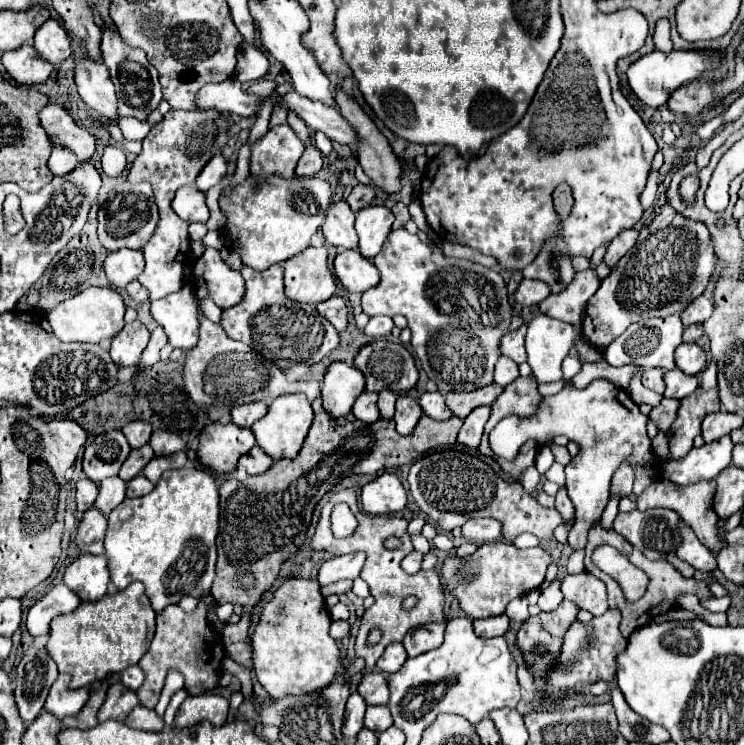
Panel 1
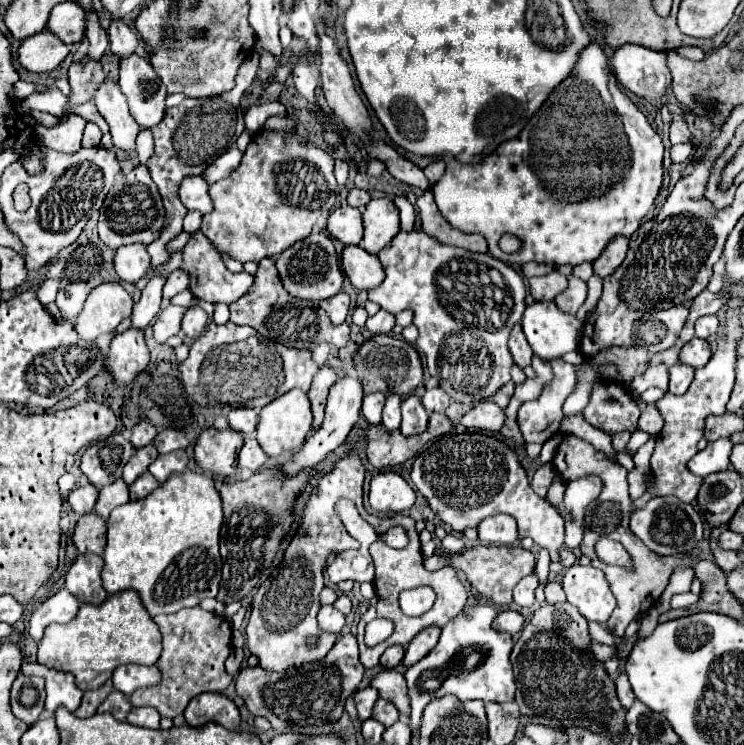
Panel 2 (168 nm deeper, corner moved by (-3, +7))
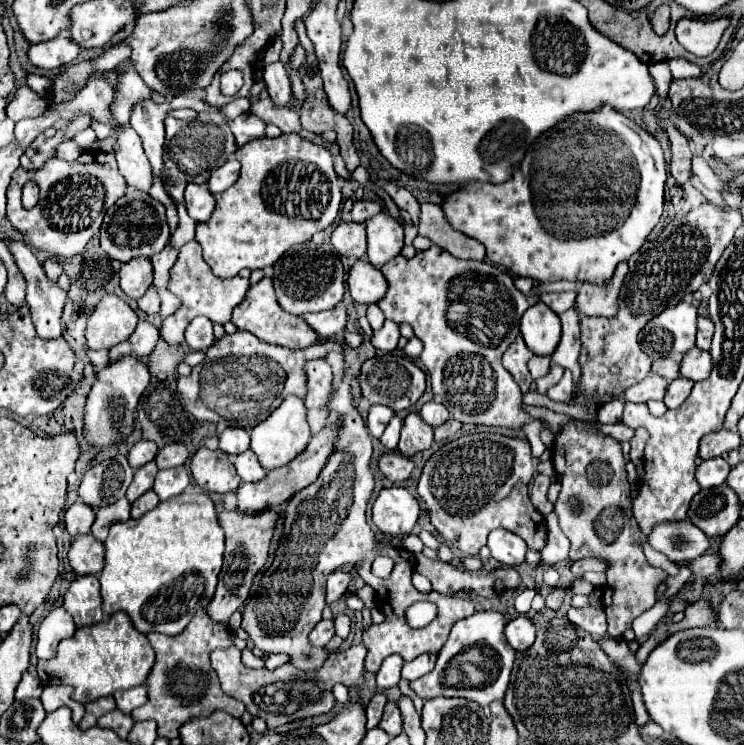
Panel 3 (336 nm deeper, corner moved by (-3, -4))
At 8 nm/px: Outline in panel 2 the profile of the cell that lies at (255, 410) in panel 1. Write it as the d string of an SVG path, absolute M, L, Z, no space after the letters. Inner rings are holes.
M232 408L228 414L228 422L232 430L248 434L248 432L254 432L258 424L258 414L254 412L254 408Z

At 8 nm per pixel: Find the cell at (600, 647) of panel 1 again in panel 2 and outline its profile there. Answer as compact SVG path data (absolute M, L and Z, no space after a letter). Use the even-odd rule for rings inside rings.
M592 640L592 644L588 644L588 652L592 652L596 660L606 662L608 658L612 658L616 654L616 646L606 646L606 644L600 644L600 642Z

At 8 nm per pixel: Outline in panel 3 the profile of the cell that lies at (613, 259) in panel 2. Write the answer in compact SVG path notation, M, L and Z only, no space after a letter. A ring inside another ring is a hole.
M620 263L608 287L592 287L592 283L582 283L574 309L586 317L616 317L620 287L628 275L628 263Z

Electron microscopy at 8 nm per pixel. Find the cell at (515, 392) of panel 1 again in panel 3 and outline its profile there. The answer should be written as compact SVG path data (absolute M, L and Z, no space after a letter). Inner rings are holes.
M534 355L534 357L530 359L528 367L530 367L530 373L532 373L534 379L544 377L544 375L548 373L548 369L550 369L550 357L546 357L546 355L544 355L544 357L542 357L542 355Z

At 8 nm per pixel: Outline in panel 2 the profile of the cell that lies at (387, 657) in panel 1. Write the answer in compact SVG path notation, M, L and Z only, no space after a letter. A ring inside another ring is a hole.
M398 644L390 646L390 648L386 648L386 652L380 658L380 666L382 668L396 668L402 662L402 658L404 658L404 648Z

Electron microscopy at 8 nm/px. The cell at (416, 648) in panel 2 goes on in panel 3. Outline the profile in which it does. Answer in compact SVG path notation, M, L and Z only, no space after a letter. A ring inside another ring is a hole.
M424 653L418 659L414 659L402 667L402 677L408 681L416 681L418 677L430 673L434 669L434 663L436 663L436 655Z

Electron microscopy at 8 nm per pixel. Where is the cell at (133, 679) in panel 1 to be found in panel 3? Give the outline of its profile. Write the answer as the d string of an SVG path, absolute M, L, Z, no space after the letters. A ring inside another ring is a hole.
M140 685L140 687L134 687L132 691L116 691L114 699L116 699L116 709L130 715L132 709L140 707L146 703L146 687Z

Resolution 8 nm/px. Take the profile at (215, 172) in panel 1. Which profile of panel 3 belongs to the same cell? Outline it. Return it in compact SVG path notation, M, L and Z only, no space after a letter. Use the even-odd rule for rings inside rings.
M228 159L222 167L212 171L208 187L212 193L222 193L238 179L238 175L240 175L240 163L236 159Z

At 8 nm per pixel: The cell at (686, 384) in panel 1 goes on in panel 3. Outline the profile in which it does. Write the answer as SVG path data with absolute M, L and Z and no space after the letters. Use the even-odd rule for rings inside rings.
M684 377L674 379L668 385L668 391L666 391L666 397L664 397L666 407L668 409L678 409L688 399L688 395L692 391L692 385L694 385L694 381L690 381L690 379L684 379Z

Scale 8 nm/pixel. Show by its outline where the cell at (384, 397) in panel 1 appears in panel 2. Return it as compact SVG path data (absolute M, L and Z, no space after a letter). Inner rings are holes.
M386 394L386 406L384 406L384 412L382 412L382 424L388 430L400 428L400 402L402 402L400 396Z

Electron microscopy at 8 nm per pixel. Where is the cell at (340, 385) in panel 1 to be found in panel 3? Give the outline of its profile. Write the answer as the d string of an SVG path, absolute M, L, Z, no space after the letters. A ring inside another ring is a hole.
M336 425L324 427L324 429L310 441L310 445L308 445L292 463L288 463L288 467L270 471L262 481L242 483L242 485L238 487L238 491L236 491L236 495L238 495L236 511L240 511L240 513L260 513L260 511L264 511L264 509L282 505L282 503L288 501L296 491L308 487L310 483L314 483L314 481L316 481L316 475L322 471L322 467L324 467L324 463L326 463L330 451L332 451L332 443L336 441L336 431L338 431Z

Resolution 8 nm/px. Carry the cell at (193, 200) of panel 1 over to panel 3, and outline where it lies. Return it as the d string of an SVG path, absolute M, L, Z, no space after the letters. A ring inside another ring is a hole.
M190 183L186 187L186 193L184 193L184 203L186 203L186 209L190 213L190 217L194 217L196 221L208 221L214 207L216 207L216 201L214 201L214 195L210 193L208 185L198 185L198 183Z

